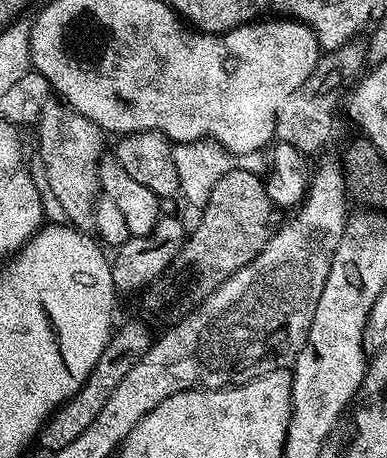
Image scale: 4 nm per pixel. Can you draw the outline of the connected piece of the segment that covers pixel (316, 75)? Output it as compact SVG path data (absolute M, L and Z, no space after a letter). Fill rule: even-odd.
M350 42L335 51L322 53L306 82L283 102L276 114L274 139L278 143L291 144L303 155L311 156L311 153L321 149L330 140L335 126L336 101L343 87L347 88L364 69L363 62L367 60L366 51L359 50L358 46L358 43Z

